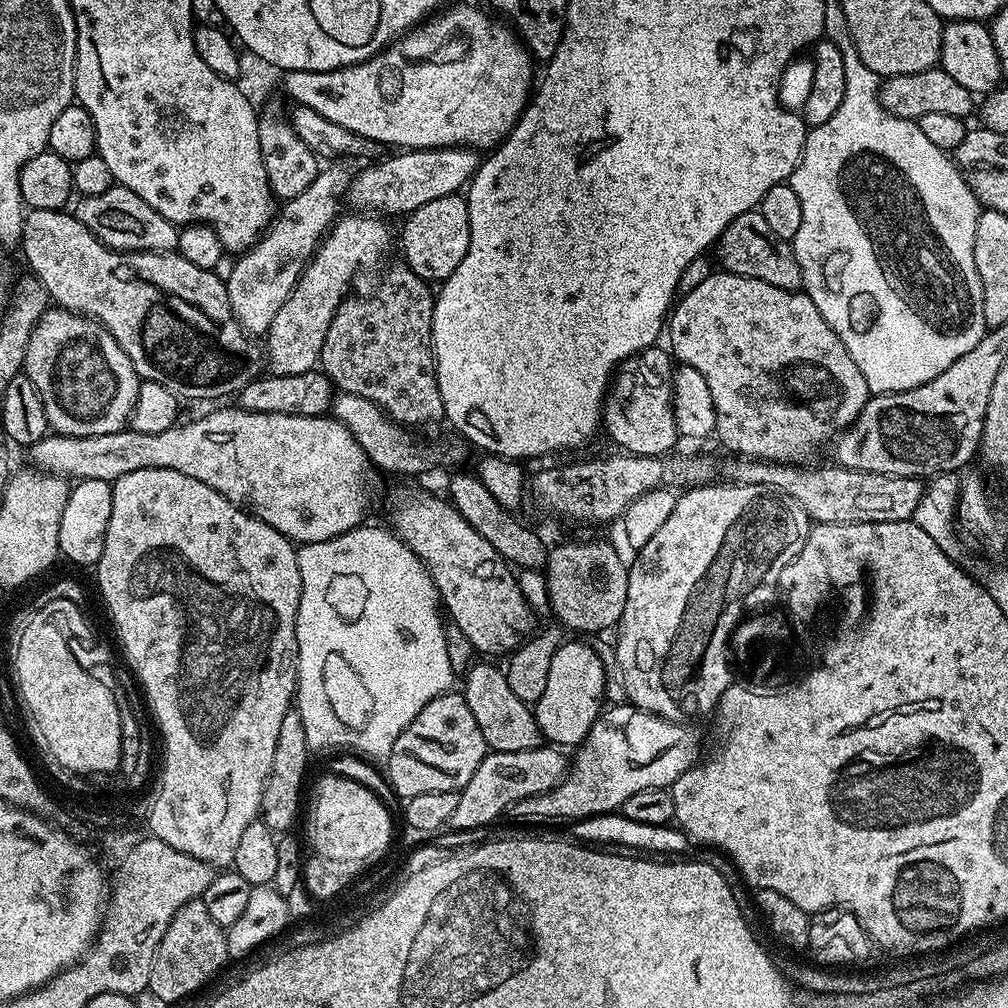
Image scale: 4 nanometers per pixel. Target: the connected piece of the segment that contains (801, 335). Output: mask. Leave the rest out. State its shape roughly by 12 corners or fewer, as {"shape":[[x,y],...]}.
{"shape":[[713,271],[671,355],[732,454],[803,465],[870,395],[803,290]]}

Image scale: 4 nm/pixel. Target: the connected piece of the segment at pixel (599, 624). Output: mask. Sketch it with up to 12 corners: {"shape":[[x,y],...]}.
{"shape":[[610,543],[553,545],[544,574],[566,627],[619,625],[628,566]]}

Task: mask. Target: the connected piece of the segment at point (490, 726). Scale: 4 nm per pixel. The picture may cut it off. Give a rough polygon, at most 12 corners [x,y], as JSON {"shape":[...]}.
{"shape":[[473,663],[464,701],[491,751],[545,743],[505,673]]}

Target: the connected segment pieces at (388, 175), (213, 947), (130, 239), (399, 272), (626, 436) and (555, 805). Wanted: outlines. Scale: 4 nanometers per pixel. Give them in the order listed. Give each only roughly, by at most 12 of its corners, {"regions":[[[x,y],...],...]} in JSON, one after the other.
{"regions":[[[468,146],[417,148],[353,175],[347,203],[403,217],[457,195]],[[203,899],[177,910],[148,992],[166,1006],[229,963],[225,929]],[[113,186],[74,215],[118,252],[170,252],[177,225]],[[407,266],[346,298],[319,371],[396,422],[445,419],[434,292]],[[653,346],[617,375],[602,428],[617,449],[666,456],[678,441],[674,360]],[[605,707],[526,820],[615,813],[698,762],[688,722]]]}

